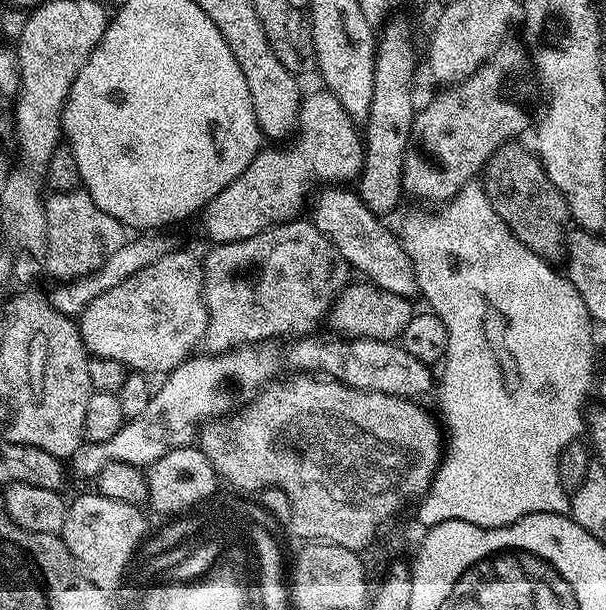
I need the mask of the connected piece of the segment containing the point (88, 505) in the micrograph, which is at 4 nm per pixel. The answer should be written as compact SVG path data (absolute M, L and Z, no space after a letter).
M89 490L85 496L67 505L59 537L70 550L73 561L90 583L102 590L108 590L109 584L116 583L120 568L133 563L138 549L132 545L132 511L137 505L130 502L118 502L106 498L95 490Z

